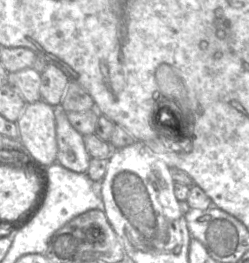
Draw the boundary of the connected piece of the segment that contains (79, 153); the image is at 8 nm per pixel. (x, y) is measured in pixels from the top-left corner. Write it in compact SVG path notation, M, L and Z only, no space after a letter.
M55 108L57 158L56 162L63 167L77 172L85 173L90 162L83 136L69 123L67 113L61 108Z

